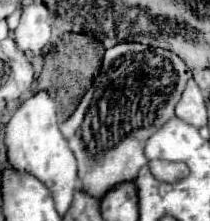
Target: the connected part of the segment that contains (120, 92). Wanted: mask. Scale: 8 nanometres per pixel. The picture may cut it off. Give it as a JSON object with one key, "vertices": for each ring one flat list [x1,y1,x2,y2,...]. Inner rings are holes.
{"vertices":[[121,42,105,50,101,72,93,80,91,88,85,92,83,100,79,102,71,118,61,124,61,134,67,138,69,148,73,150,77,158,77,168,79,168,77,176,81,180,83,192,93,196,95,200,101,200,115,186,137,178,139,168,147,164,145,154,143,154,145,142,167,120,175,116,175,104,179,102,189,76,191,76,191,70,185,66,185,62,169,50,149,48,137,42]]}

